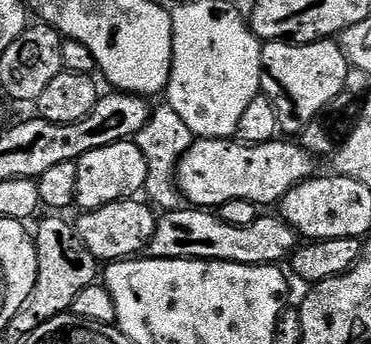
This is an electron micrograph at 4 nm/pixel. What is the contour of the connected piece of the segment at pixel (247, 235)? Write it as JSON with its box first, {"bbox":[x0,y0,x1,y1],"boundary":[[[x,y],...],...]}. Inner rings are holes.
{"bbox":[146,209,298,267],"boundary":[[[208,209],[165,210],[156,220],[155,235],[146,251],[154,259],[185,259],[186,261],[222,261],[229,265],[241,263],[270,267],[291,260],[298,236],[290,224],[275,214],[257,217],[249,227],[226,225],[219,214]]]}

